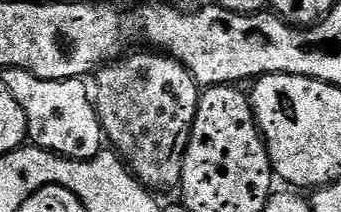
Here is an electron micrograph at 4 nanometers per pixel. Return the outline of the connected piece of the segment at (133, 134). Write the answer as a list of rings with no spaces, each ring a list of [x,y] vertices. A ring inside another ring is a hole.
[[[131,52],[102,67],[94,75],[93,81],[95,114],[103,126],[110,149],[123,159],[127,169],[148,190],[158,192],[176,189],[183,175],[183,157],[189,144],[193,120],[197,116],[201,93],[191,73],[176,58],[170,58],[165,53]]]

